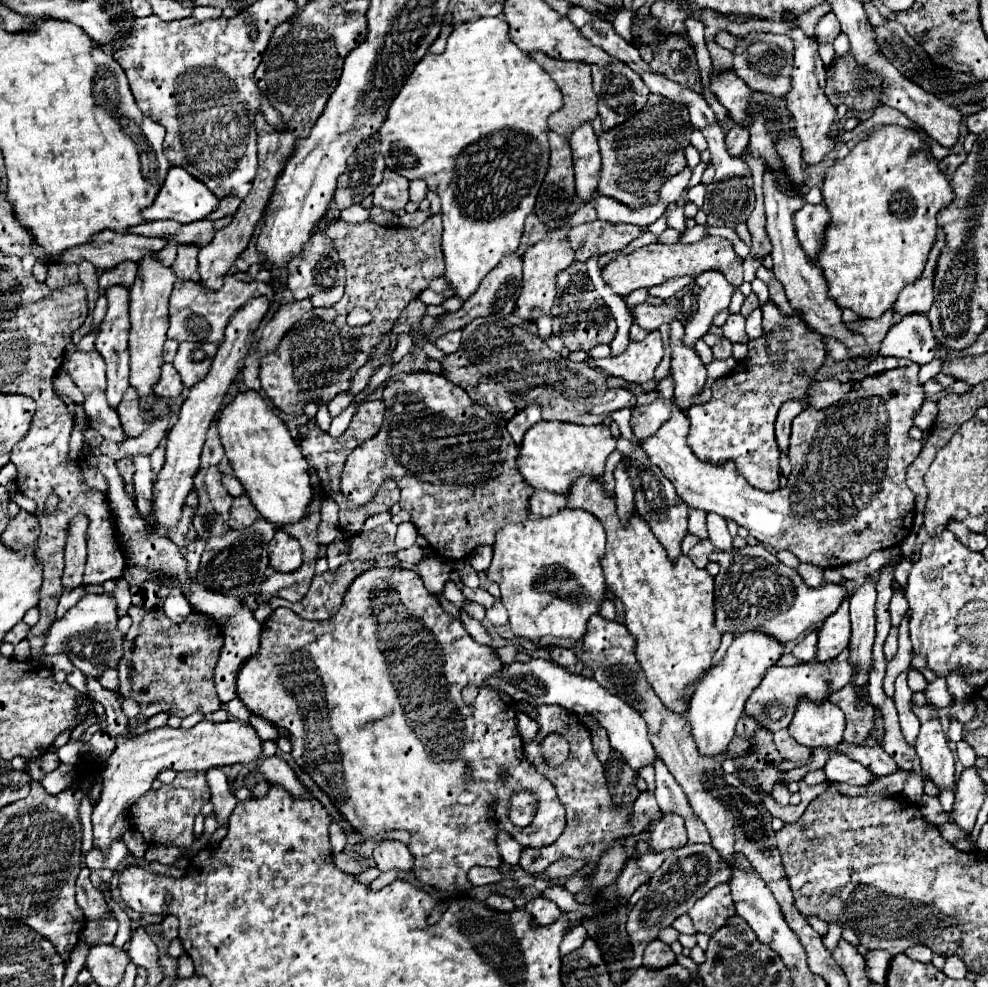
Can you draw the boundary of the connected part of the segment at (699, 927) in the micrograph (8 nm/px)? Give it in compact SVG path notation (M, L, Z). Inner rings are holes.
M720 884L716 888L712 888L712 892L708 892L704 898L700 898L690 908L688 914L694 922L696 932L712 936L716 930L720 930L728 922L728 918L732 918L736 914L736 908L734 908L732 896L730 896L730 886Z

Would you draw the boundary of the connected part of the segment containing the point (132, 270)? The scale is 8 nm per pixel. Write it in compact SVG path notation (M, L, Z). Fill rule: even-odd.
M122 262L116 268L112 268L108 272L102 272L102 276L100 276L100 288L106 290L106 288L110 288L114 284L124 284L128 288L128 286L134 284L136 272L138 272L138 266L134 262Z

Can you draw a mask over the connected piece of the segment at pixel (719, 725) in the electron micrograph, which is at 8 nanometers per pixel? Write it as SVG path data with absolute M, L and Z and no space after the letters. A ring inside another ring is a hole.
M744 632L734 638L726 654L718 664L710 668L710 672L702 678L696 688L696 694L690 702L690 710L686 714L692 736L704 752L704 756L720 756L734 736L734 728L738 718L744 714L744 704L750 698L752 690L762 682L766 670L774 666L784 654L784 644L764 632Z

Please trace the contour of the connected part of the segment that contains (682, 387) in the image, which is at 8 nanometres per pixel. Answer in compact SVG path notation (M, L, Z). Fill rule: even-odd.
M676 320L670 324L670 350L672 350L672 376L676 380L676 406L686 412L694 406L694 396L700 394L706 386L706 368L700 362L694 348L684 348L680 344L682 322Z

